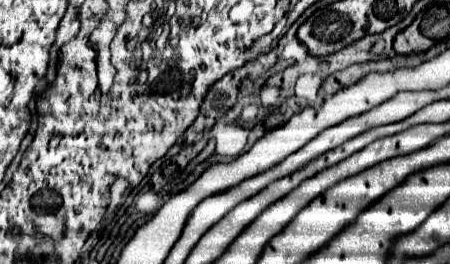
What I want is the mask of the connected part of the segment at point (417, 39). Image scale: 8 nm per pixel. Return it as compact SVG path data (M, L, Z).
M413 21L407 29L403 29L401 33L397 33L397 37L393 41L395 51L401 53L401 55L407 55L407 53L413 53L413 51L425 51L431 45L433 45L433 39L425 37L419 31L419 21Z

